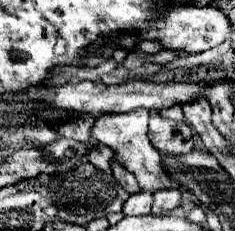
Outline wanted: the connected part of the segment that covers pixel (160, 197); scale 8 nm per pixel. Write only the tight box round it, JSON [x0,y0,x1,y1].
[152,189,180,215]

